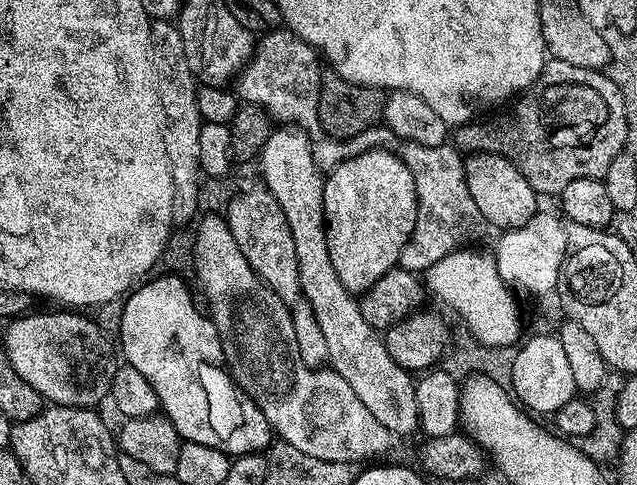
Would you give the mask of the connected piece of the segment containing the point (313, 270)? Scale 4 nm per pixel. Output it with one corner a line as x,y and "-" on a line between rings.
278,126
271,131
268,142
264,142
261,156
256,164
262,167
261,183
274,196
288,222
288,230
292,232
292,242
296,248
298,263
298,287
301,295
312,306
316,314
316,322
320,322
320,334
324,334
326,360
352,390
356,390
356,398
372,410
372,415
380,426
388,426
388,430
405,438
410,431
418,428
418,407
414,393
415,381
411,373
392,362
392,354
388,354
386,341
379,329
364,322
358,300
336,278
336,270
332,270
332,258
328,254
328,238
326,237
326,219
324,218
324,176
317,162
312,158
311,139
307,133
297,126

